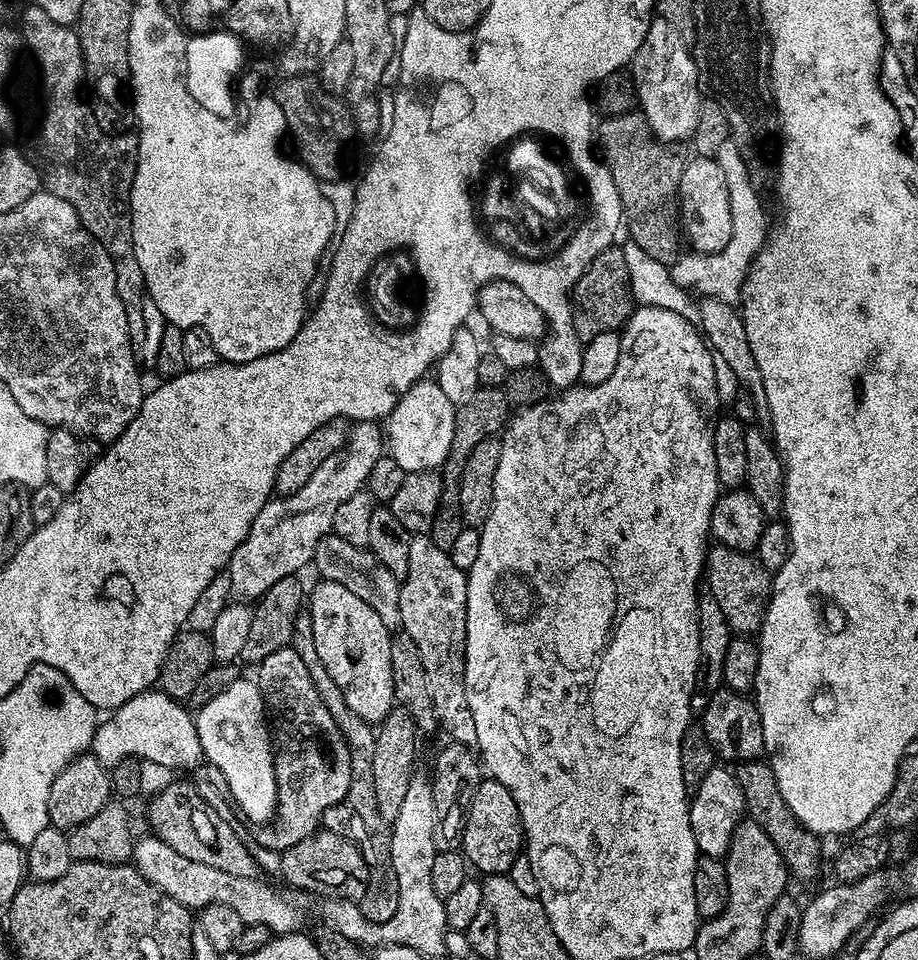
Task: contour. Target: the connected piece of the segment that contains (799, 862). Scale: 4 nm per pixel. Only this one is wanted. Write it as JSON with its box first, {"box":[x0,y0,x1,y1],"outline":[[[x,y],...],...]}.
{"box":[735,759,821,880],"outline":[[[763,759],[746,760],[735,765],[736,781],[738,786],[744,792],[744,807],[747,815],[751,819],[757,820],[762,826],[762,830],[766,830],[766,834],[770,834],[770,838],[774,842],[774,846],[778,846],[780,857],[784,859],[784,865],[788,867],[789,873],[793,877],[796,876],[800,880],[812,880],[820,872],[820,844],[821,841],[813,836],[811,832],[805,832],[796,819],[792,816],[792,811],[786,806],[782,794],[776,785],[776,779],[772,773],[772,768]]]}

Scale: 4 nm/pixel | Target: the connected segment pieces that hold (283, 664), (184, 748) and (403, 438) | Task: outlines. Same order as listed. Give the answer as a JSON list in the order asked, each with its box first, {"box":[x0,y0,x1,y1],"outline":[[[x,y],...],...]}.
[{"box":[254,646,352,849],"outline":[[[289,646],[282,650],[274,650],[270,658],[260,661],[255,669],[254,679],[264,695],[264,703],[269,713],[280,715],[280,729],[274,732],[274,759],[276,761],[276,840],[281,849],[302,842],[302,838],[310,838],[321,827],[328,808],[333,808],[346,798],[346,790],[350,790],[352,781],[352,748],[344,737],[342,729],[336,725],[332,712],[326,701],[320,697],[316,689],[316,680],[308,669],[308,664]]]},{"box":[90,692,204,770],"outline":[[[139,692],[109,716],[112,716],[109,720],[101,719],[97,723],[90,749],[91,755],[96,756],[106,769],[110,770],[118,766],[118,762],[129,758],[143,758],[157,768],[169,770],[196,768],[204,760],[193,713],[181,701],[172,699],[165,692]]]},{"box":[386,378,457,473],"outline":[[[425,378],[415,383],[386,418],[388,454],[407,473],[439,469],[452,449],[457,411],[435,380]]]}]

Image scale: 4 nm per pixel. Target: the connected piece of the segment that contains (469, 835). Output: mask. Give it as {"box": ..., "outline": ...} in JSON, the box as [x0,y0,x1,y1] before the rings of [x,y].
{"box":[462,778,524,874],"outline":[[[491,778],[481,779],[474,790],[464,827],[462,852],[467,863],[475,871],[477,868],[480,874],[506,874],[524,847],[524,827],[520,821],[518,802],[514,802],[510,790],[506,790],[502,782]]]}

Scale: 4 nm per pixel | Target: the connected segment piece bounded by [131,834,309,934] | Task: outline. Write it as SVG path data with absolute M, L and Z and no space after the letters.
M149 834L135 841L132 850L131 863L141 874L158 890L162 890L170 898L182 902L189 910L199 910L210 906L211 904L221 904L222 906L231 906L238 910L238 918L242 918L245 924L257 924L258 926L270 926L273 934L296 934L301 931L304 924L304 911L308 908L309 897L303 891L297 890L291 886L279 886L275 888L272 884L263 884L252 876L239 876L238 874L226 874L226 870L214 870L214 866L202 866L202 862L194 862L191 858L186 858L183 854L178 854L174 846L166 846L160 837L155 834Z

